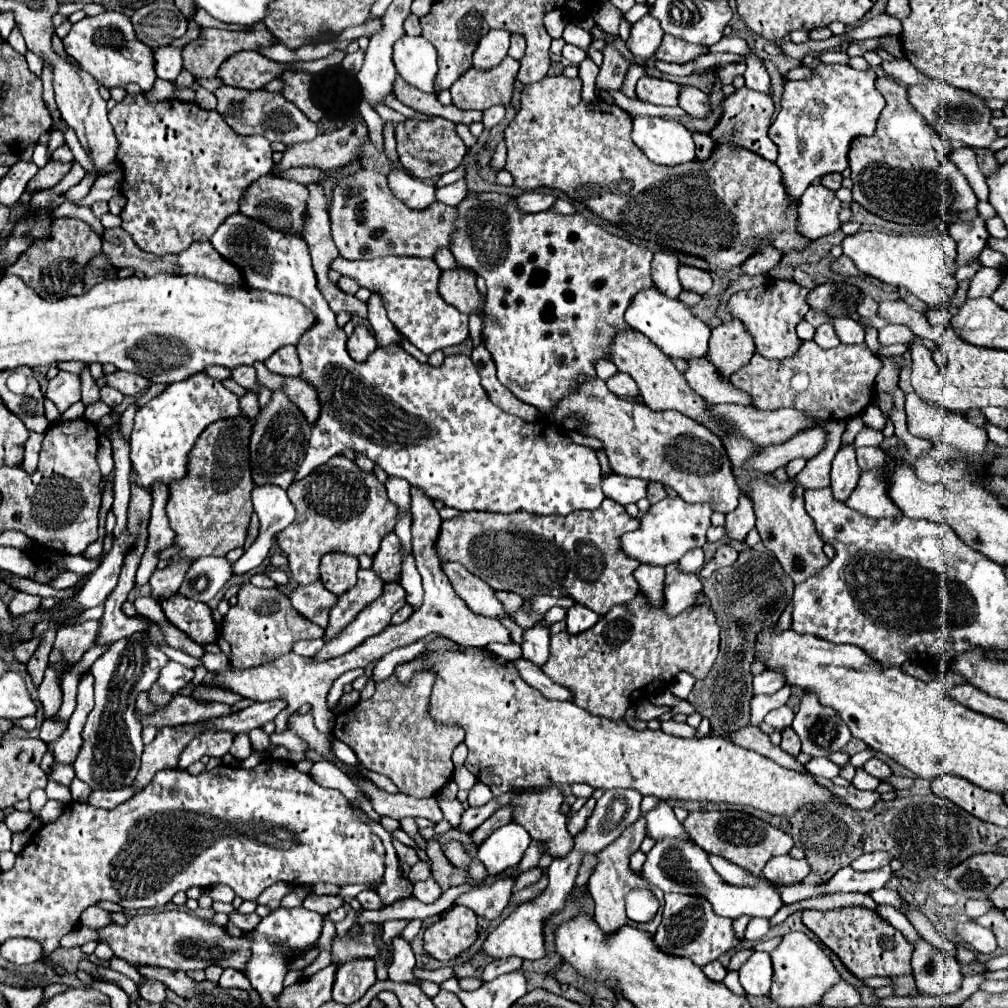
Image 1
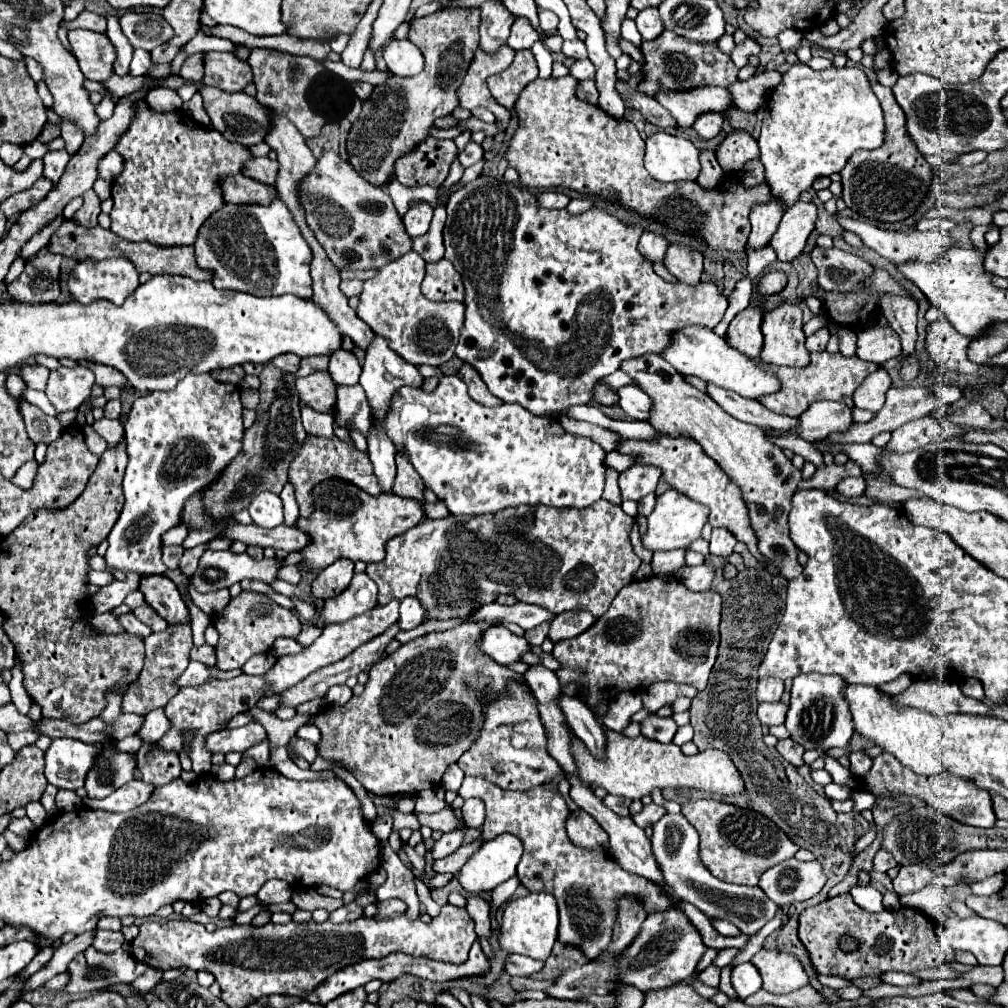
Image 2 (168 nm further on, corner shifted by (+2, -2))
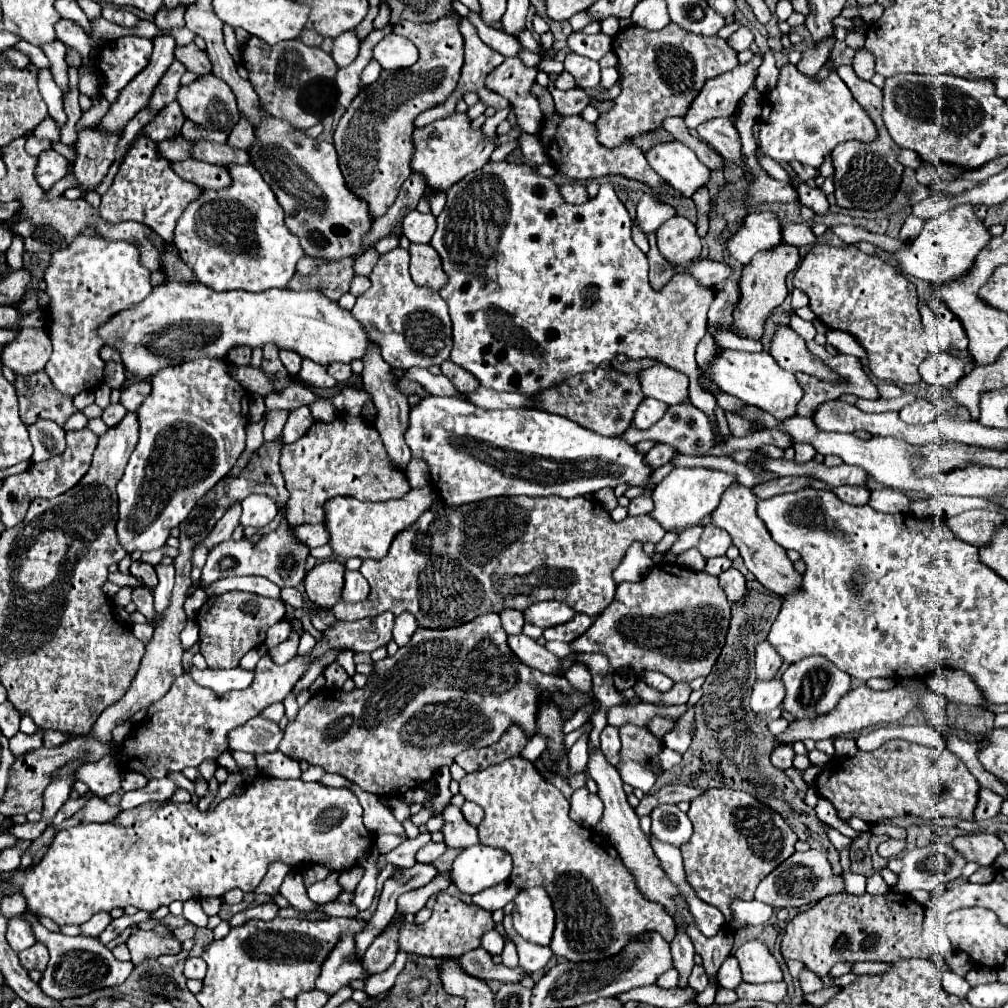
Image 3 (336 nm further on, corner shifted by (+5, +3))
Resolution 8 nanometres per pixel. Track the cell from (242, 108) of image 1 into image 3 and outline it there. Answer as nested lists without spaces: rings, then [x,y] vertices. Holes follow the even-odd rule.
[[[214,75],[198,77],[192,85],[180,87],[176,99],[186,119],[200,127],[230,133],[240,121],[234,91]]]

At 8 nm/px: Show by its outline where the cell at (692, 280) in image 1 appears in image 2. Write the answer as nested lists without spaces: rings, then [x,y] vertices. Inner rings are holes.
[[[669,244],[663,262],[667,270],[681,282],[697,284],[701,280],[703,254],[695,248],[681,246],[681,244]]]

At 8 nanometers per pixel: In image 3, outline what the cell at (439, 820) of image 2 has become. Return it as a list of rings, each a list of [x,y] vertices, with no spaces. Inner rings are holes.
[[[448,805],[442,813],[442,833],[444,833],[444,841],[448,847],[470,847],[478,843],[478,829],[472,827],[470,823],[466,823],[466,819],[462,817],[460,809],[454,805]]]

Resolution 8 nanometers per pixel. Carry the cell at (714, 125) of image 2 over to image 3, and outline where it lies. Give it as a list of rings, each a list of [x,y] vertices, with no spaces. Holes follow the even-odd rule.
[[[710,119],[698,125],[698,135],[702,141],[706,141],[710,147],[714,147],[724,159],[730,159],[734,163],[744,163],[742,151],[740,151],[740,135],[730,119]]]

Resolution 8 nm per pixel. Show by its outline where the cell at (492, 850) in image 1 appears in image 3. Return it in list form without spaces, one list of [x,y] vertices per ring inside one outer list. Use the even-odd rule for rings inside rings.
[[[488,845],[466,847],[452,865],[452,883],[468,895],[506,881],[512,873],[510,855],[504,849]]]

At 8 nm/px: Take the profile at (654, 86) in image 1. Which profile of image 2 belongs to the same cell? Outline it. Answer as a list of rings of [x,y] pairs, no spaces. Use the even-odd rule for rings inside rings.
[[[701,86],[697,90],[687,90],[685,94],[665,92],[657,94],[655,100],[669,108],[681,128],[691,128],[695,120],[705,112],[723,114],[733,104],[731,92],[723,86]]]

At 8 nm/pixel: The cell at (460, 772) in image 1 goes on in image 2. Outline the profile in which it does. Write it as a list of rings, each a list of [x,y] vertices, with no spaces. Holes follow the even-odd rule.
[[[465,776],[463,786],[457,792],[467,798],[481,798],[487,810],[481,838],[483,842],[497,838],[499,834],[513,834],[523,842],[523,856],[517,866],[517,878],[529,892],[549,892],[559,906],[559,936],[565,946],[575,946],[587,960],[601,956],[611,944],[613,924],[619,914],[619,900],[623,896],[637,898],[647,914],[669,910],[673,904],[669,898],[649,880],[629,874],[617,866],[611,854],[603,850],[589,850],[575,846],[565,830],[569,808],[559,792],[547,786],[535,786],[525,792],[509,792],[493,786],[483,776]]]

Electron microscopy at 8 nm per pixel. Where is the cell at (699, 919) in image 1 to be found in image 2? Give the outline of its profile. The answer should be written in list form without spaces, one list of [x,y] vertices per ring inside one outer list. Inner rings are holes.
[[[671,908],[667,912],[647,916],[637,938],[621,954],[611,954],[601,962],[587,962],[579,968],[567,968],[559,978],[555,978],[551,986],[545,988],[545,994],[551,998],[575,1002],[593,994],[607,996],[623,986],[635,986],[641,992],[667,988],[679,982],[687,982],[687,978],[693,976],[695,966],[705,950],[707,948],[691,920],[677,908]]]

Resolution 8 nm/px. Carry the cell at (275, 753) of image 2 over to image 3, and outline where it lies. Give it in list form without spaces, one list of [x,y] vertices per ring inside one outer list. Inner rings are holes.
[[[254,717],[246,721],[244,725],[238,725],[238,729],[230,731],[230,749],[232,751],[246,751],[246,753],[272,753],[278,751],[278,745],[282,741],[282,731],[278,723],[268,721],[264,717]]]

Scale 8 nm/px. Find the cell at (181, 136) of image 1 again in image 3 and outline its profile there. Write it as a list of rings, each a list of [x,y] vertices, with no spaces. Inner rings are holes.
[[[140,135],[128,147],[128,153],[120,165],[120,171],[114,177],[110,189],[102,195],[100,217],[106,223],[122,223],[122,221],[138,221],[154,229],[164,241],[174,241],[174,225],[178,217],[184,213],[190,201],[200,197],[202,189],[190,181],[182,181],[172,169],[172,163],[160,155],[158,141],[152,141],[146,135]]]

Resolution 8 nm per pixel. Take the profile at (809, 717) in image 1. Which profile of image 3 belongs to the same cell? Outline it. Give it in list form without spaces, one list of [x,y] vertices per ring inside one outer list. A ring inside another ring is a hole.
[[[822,655],[806,657],[798,663],[792,663],[782,675],[782,683],[786,687],[786,697],[784,697],[782,707],[794,719],[822,717],[822,713],[830,713],[830,709],[834,709],[838,705],[842,695],[846,695],[852,689],[850,681],[852,681],[852,677],[848,673],[840,671],[836,665],[832,665],[832,661],[828,661],[826,657],[822,657]]]

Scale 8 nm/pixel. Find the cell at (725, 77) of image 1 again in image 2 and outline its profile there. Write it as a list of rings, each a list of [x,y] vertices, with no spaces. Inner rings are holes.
[[[663,30],[663,34],[655,40],[645,40],[641,42],[641,52],[645,58],[645,64],[641,68],[643,80],[639,82],[637,90],[655,96],[657,92],[667,92],[667,90],[693,90],[699,86],[729,86],[737,82],[737,66],[731,62],[727,54],[719,50],[717,44],[701,44],[701,42],[689,42],[683,36],[673,34],[671,30]]]

